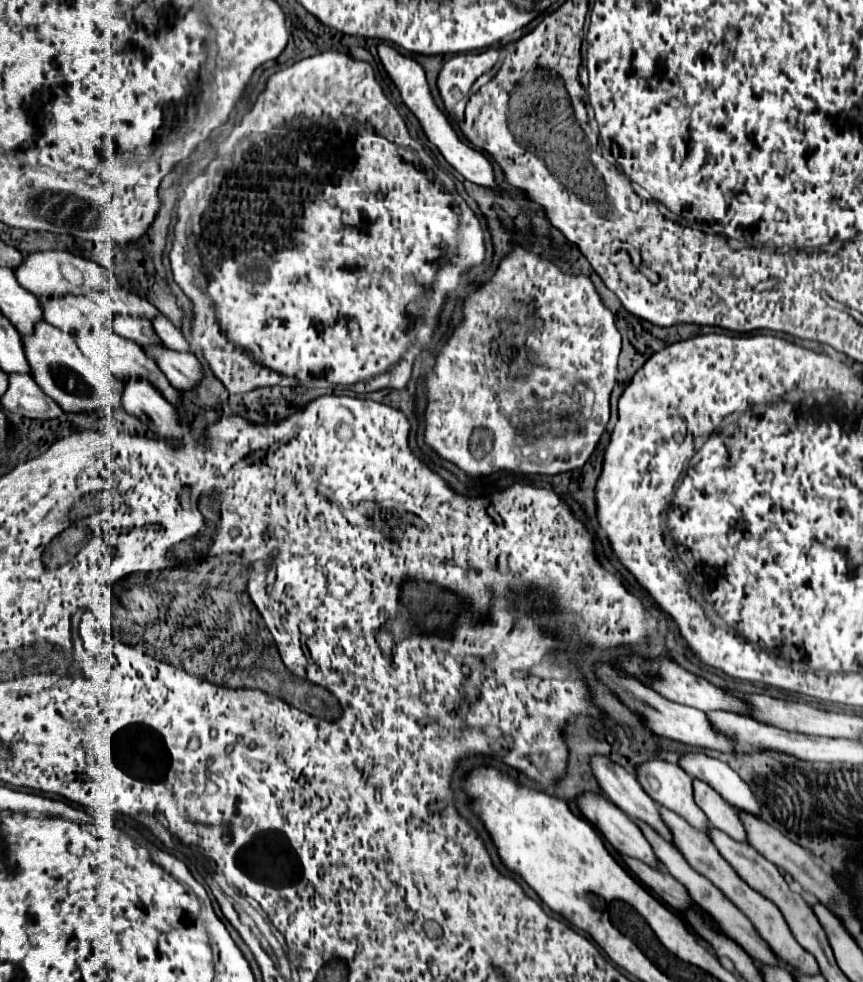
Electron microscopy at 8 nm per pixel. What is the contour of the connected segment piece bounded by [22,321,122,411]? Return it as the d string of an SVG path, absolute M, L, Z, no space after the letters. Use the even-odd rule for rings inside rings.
M38 321L32 333L22 335L22 347L32 369L32 379L64 411L92 411L120 405L122 383L106 367L100 369L94 363L90 363L74 345L68 333L54 329L54 325L46 321Z

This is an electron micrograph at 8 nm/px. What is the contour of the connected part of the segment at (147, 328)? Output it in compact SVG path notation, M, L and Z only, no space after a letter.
M114 313L112 317L112 327L118 335L136 341L140 347L150 345L150 343L160 343L158 335L152 329L152 323L142 317L132 317L132 315L120 315Z

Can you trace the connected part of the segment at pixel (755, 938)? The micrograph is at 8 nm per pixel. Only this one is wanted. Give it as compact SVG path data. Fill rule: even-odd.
M636 821L638 823L638 827L642 829L642 833L646 835L646 839L648 839L648 843L652 845L652 849L654 849L654 853L656 853L656 857L662 861L662 865L664 865L664 869L676 879L676 881L680 881L684 887L686 887L686 891L690 893L690 897L692 897L692 901L698 905L698 907L702 907L702 909L706 909L706 913L708 915L712 915L714 919L716 919L716 923L720 925L720 929L722 929L722 933L724 935L728 935L730 939L734 939L750 957L754 957L754 959L758 959L760 963L764 963L764 965L776 965L776 959L774 959L774 953L772 953L772 949L770 949L770 945L756 933L756 929L754 929L754 925L748 921L748 917L746 915L742 915L742 911L730 901L730 899L726 899L724 897L724 893L718 889L718 887L714 887L710 881L706 881L706 877L702 877L700 873L696 873L690 865L688 865L688 861L682 857L682 853L678 853L678 849L676 849L676 845L672 845L672 843L668 843L668 841L664 841L652 827L648 827L646 823L642 823L642 821Z

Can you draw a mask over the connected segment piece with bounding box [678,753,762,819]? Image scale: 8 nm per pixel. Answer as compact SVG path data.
M684 753L678 759L678 765L692 777L708 783L716 789L724 801L744 813L754 813L754 817L762 819L762 803L754 797L754 791L734 773L726 763L706 757L702 753Z

